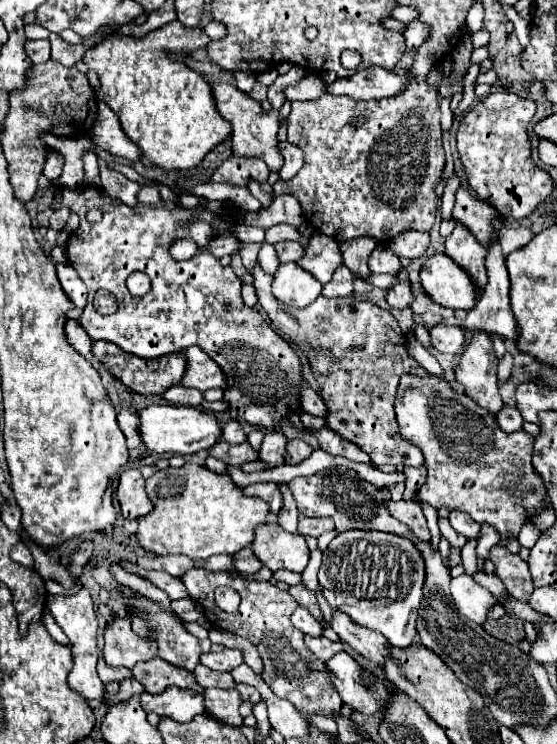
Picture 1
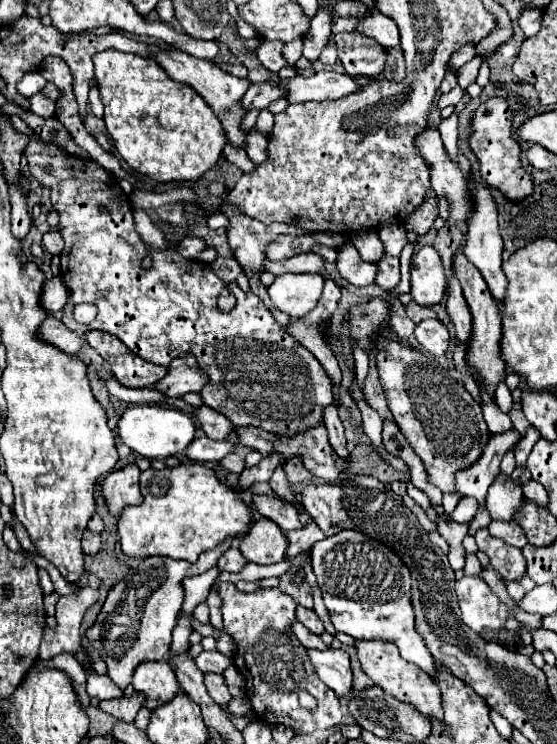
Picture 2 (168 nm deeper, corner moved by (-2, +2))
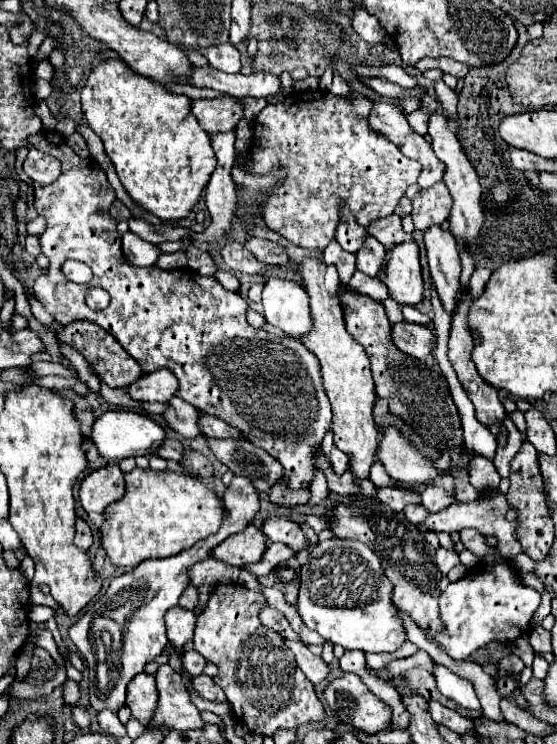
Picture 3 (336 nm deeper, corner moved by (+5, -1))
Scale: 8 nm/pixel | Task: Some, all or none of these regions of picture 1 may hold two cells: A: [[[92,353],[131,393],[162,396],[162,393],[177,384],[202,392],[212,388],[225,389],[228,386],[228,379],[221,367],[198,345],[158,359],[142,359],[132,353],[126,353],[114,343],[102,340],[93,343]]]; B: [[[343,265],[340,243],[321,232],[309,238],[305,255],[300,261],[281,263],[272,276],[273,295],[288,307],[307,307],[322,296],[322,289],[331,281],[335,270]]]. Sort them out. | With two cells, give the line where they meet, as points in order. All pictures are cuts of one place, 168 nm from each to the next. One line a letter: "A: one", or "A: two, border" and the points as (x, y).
A: two, border (184, 352), (184, 356), (187, 359), (187, 367), (180, 383)
B: two, border (295, 262), (309, 273), (323, 285)

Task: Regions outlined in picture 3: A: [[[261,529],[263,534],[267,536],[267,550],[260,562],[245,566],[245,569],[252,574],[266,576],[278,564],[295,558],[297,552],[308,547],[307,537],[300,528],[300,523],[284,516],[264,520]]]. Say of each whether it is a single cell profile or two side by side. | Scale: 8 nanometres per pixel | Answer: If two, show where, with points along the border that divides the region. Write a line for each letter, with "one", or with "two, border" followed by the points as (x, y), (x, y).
A: two, border (268, 541), (285, 543), (295, 553)

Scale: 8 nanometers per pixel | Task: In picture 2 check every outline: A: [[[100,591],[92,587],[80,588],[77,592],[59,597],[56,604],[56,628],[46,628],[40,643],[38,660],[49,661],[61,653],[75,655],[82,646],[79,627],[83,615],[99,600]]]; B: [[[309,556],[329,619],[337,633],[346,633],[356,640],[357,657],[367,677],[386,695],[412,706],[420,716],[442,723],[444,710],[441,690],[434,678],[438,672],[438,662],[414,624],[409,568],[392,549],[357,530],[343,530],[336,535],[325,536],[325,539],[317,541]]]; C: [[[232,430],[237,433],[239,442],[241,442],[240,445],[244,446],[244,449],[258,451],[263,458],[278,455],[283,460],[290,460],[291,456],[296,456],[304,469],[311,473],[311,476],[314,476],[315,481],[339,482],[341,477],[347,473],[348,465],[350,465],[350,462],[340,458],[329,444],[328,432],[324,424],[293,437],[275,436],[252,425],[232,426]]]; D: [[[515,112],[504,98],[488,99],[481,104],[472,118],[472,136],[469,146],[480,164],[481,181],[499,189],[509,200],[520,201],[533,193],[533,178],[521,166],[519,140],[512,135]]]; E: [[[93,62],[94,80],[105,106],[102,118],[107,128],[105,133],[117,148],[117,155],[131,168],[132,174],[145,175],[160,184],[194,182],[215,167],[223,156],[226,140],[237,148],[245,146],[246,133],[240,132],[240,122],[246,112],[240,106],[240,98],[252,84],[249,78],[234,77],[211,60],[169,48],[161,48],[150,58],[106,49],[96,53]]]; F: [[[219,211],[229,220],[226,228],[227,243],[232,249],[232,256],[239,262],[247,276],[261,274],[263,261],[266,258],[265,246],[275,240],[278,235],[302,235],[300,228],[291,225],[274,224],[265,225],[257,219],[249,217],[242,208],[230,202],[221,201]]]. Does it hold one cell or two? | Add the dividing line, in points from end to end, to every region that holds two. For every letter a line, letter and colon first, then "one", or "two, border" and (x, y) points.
A: one
B: two, border (356, 640), (387, 640), (395, 646), (403, 659), (414, 662), (433, 676)
C: one
D: one
E: two, border (151, 56), (170, 78), (176, 82), (188, 84), (204, 100), (220, 122), (226, 139)
F: one

